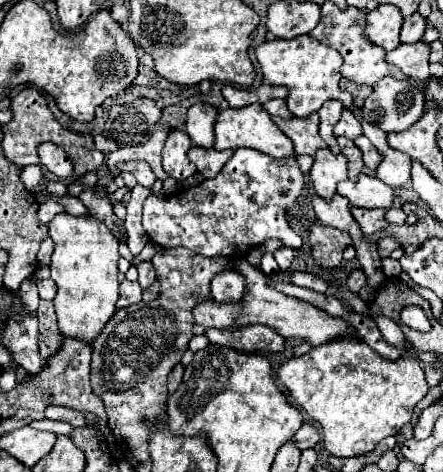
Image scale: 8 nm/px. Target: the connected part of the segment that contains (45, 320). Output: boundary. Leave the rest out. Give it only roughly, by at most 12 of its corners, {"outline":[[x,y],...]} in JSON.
{"outline":[[41,300],[39,352],[43,360],[61,348],[53,302]]}

